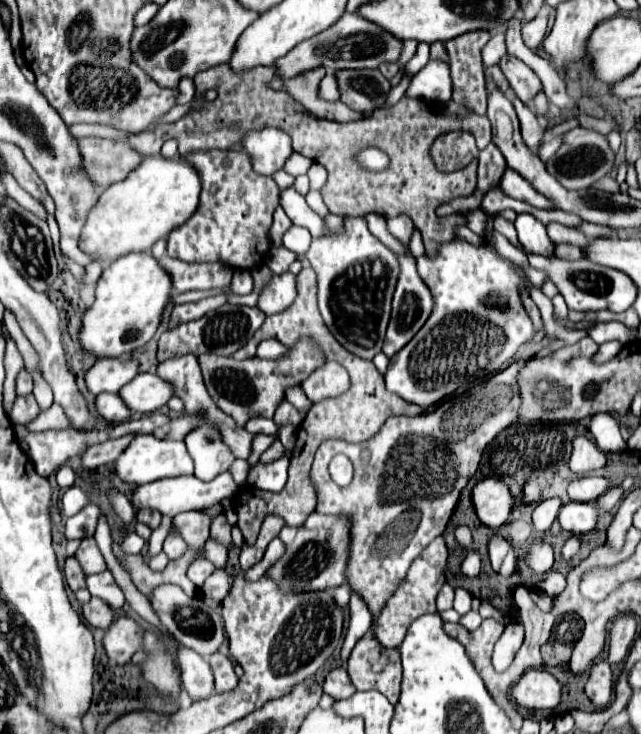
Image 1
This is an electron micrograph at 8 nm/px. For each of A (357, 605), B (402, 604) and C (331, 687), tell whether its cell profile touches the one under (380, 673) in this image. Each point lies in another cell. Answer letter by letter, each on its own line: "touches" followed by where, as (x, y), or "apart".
A: touches (356, 644)
B: touches (380, 642)
C: touches (349, 679)

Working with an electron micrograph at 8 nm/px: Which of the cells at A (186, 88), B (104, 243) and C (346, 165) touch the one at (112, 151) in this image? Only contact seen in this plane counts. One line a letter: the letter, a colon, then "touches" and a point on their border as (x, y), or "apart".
A: apart
B: touches (126, 178)
C: touches (134, 147)

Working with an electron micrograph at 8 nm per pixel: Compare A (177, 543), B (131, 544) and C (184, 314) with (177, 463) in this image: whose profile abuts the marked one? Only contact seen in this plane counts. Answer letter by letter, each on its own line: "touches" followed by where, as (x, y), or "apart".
A: apart
B: apart
C: apart

